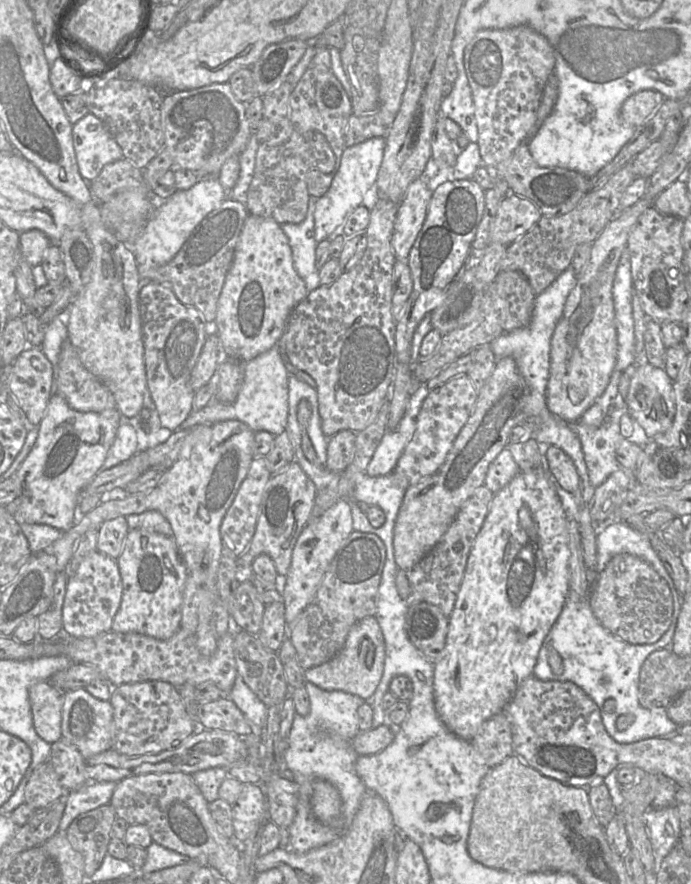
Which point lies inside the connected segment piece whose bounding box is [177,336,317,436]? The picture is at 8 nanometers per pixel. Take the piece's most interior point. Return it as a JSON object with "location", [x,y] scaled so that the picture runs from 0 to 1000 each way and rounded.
{"location":[379,456]}

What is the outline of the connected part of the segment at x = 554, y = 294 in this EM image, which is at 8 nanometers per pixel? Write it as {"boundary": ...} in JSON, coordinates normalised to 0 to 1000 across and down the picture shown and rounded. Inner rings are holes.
{"boundary":[[[823,301],[786,330],[776,335],[768,363],[761,370],[726,377],[709,388],[718,406],[741,404],[768,441],[784,446],[787,450],[790,450],[796,423],[799,379],[813,359],[819,339],[835,319],[836,314],[829,302]]]}

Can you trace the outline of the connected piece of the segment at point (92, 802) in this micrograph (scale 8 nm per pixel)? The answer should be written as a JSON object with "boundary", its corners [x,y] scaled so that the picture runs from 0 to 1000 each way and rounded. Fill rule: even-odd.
{"boundary":[[[130,883],[110,895],[97,896],[97,906],[85,931],[85,940],[96,940],[114,922],[158,910],[169,885]]]}

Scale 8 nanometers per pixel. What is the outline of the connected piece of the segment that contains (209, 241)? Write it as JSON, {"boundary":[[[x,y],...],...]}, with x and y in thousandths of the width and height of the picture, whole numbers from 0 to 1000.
{"boundary":[[[327,224],[285,255],[247,295],[220,305],[207,305],[205,318],[243,322],[260,342],[284,348],[305,368],[311,363],[315,338],[360,242],[356,231]]]}

